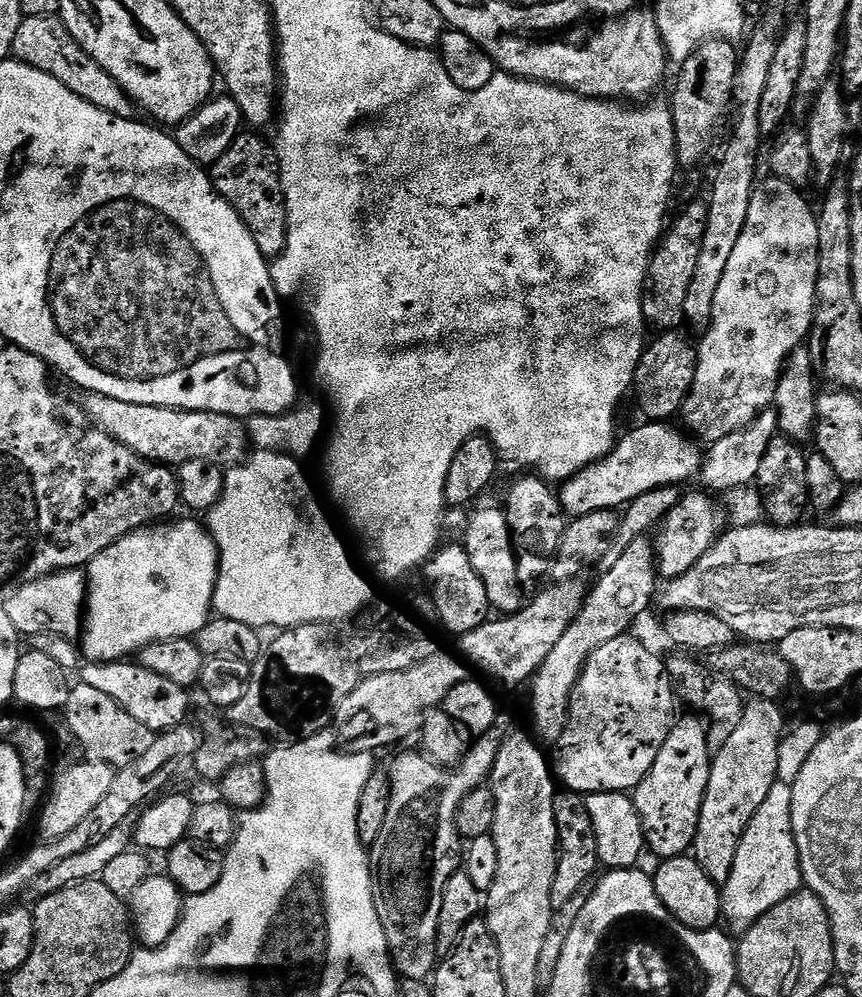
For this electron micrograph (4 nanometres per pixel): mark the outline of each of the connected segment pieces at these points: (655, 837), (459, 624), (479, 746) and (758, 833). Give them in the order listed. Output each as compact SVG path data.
M681 715L673 723L670 734L658 752L658 758L646 778L634 789L634 801L644 828L644 843L661 861L685 855L691 849L698 834L698 822L702 814L702 798L706 798L706 786L710 782L713 753L710 749L710 728L699 715Z
M456 542L449 548L444 546L433 552L432 559L423 565L423 572L429 586L432 587L430 595L438 610L438 624L441 629L444 627L446 631L453 632L454 637L461 638L472 630L478 630L490 620L486 586L478 570L470 566L470 554L464 549L463 543Z
M485 734L475 741L476 745L467 749L466 755L455 768L449 770L439 768L436 764L431 764L427 756L416 752L404 752L396 761L390 765L391 775L391 796L389 798L389 810L386 813L385 825L378 834L377 841L370 847L370 863L372 866L372 893L374 894L374 906L378 910L378 918L382 922L382 930L386 934L386 942L388 943L388 952L392 955L393 965L401 977L404 976L408 980L424 980L427 981L433 975L434 969L438 963L438 953L436 950L436 939L438 938L438 913L442 911L442 892L446 890L446 882L450 882L452 875L458 871L462 864L462 837L460 831L456 829L456 815L458 814L458 806L462 802L462 798L466 798L475 790L481 787L491 777L492 767L500 753L501 741L495 740L495 735Z
M778 782L770 794L766 794L762 806L758 806L758 814L750 818L746 834L742 834L738 855L734 857L734 870L730 870L730 878L720 894L723 923L728 923L736 934L748 932L762 914L774 910L774 906L801 891L803 883L800 855L792 829L792 785Z

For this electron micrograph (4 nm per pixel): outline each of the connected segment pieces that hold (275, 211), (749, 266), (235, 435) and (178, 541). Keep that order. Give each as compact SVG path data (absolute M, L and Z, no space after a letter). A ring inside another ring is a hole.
M252 130L241 131L234 142L230 142L226 154L210 165L210 179L216 187L216 193L226 198L226 202L230 202L233 210L240 215L258 250L262 250L265 258L275 258L282 254L286 246L288 211L276 149L260 136L263 135Z
M778 177L767 179L752 192L746 224L714 298L712 322L696 346L695 378L680 411L685 429L707 445L744 429L773 405L786 361L807 341L814 323L819 278L817 215L797 187Z
M85 395L82 407L95 427L114 437L122 446L147 460L165 466L205 460L221 466L239 466L248 459L250 441L243 419L213 412L179 412L177 408L138 406L105 396Z
M176 520L171 522L157 522L150 524L146 528L139 528L130 534L126 534L118 542L106 546L102 554L98 554L86 565L86 615L82 620L82 644L83 655L92 662L103 662L105 660L122 660L139 653L140 649L145 648L147 644L153 644L159 640L173 640L179 636L195 637L197 632L202 630L202 626L208 623L210 613L213 611L212 595L216 589L216 576L220 572L220 550L208 533L207 527L196 520Z

